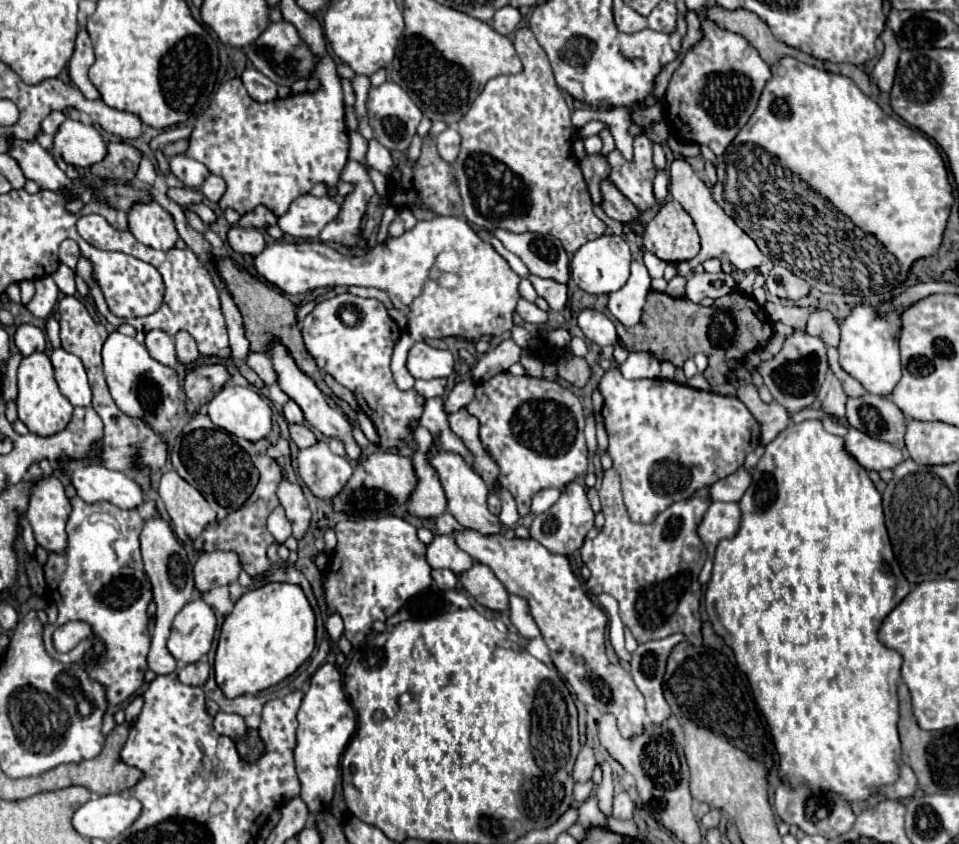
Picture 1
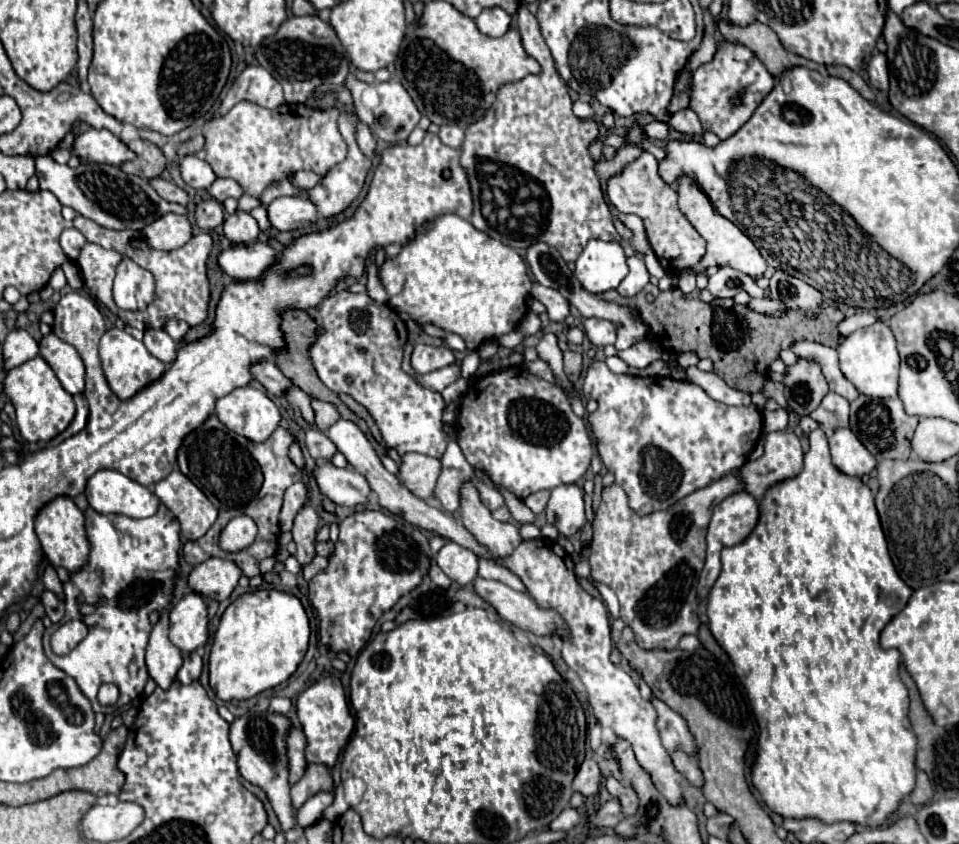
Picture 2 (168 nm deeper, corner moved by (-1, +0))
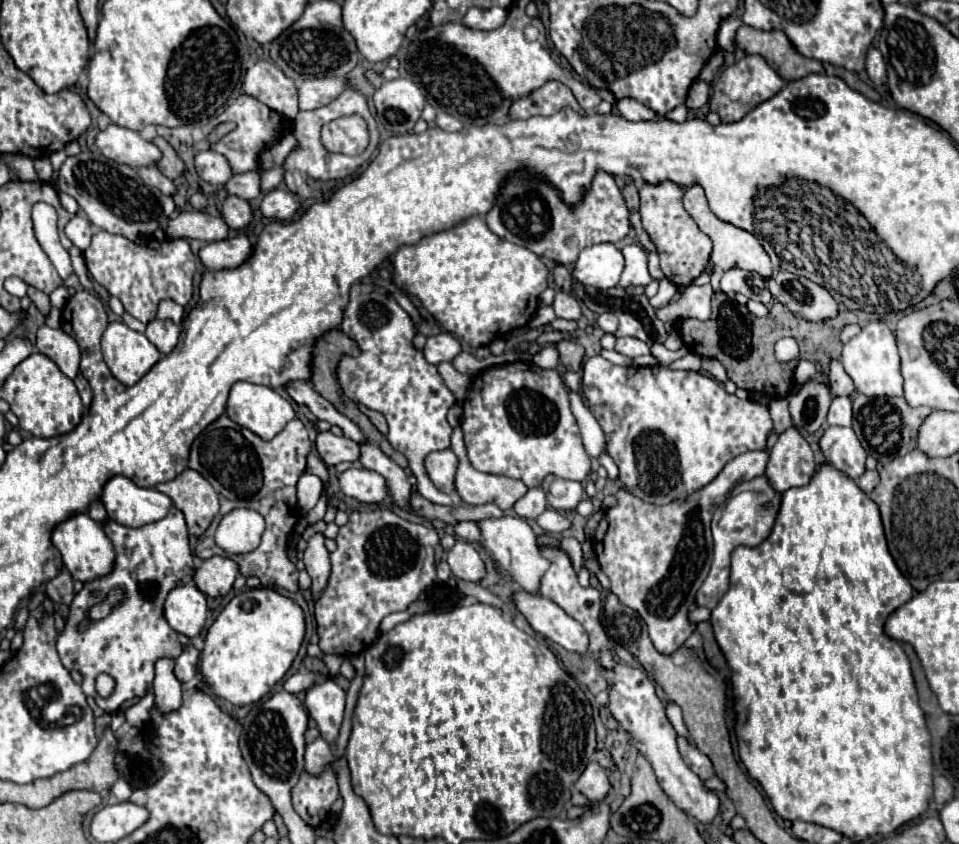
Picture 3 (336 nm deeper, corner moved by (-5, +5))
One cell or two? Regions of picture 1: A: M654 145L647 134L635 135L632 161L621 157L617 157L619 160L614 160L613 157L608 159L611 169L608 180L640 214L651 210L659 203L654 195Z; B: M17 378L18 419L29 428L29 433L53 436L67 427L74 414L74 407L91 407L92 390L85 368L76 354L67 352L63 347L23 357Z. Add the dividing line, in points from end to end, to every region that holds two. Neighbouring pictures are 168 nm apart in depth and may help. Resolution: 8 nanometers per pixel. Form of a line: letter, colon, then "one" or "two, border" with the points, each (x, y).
A: one
B: two, border (49, 352), (48, 357), (53, 368), (53, 376), (58, 390), (73, 407)

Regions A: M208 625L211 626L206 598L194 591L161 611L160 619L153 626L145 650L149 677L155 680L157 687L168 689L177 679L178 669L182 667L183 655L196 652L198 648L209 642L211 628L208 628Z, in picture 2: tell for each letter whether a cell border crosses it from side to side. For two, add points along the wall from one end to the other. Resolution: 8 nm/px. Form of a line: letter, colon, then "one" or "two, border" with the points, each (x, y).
A: two, border (170, 606), (168, 638), (182, 655)

